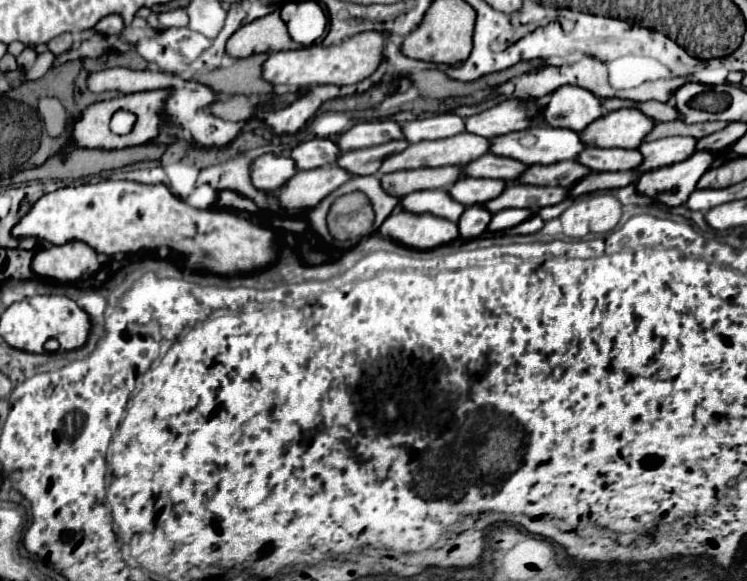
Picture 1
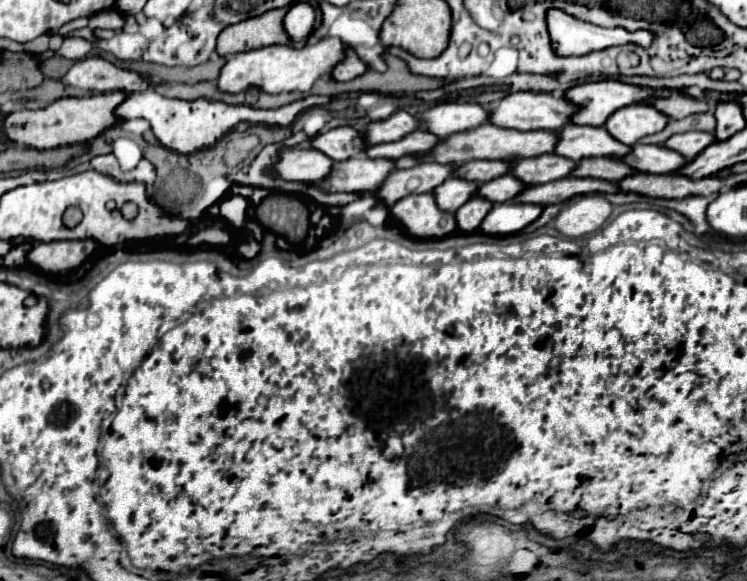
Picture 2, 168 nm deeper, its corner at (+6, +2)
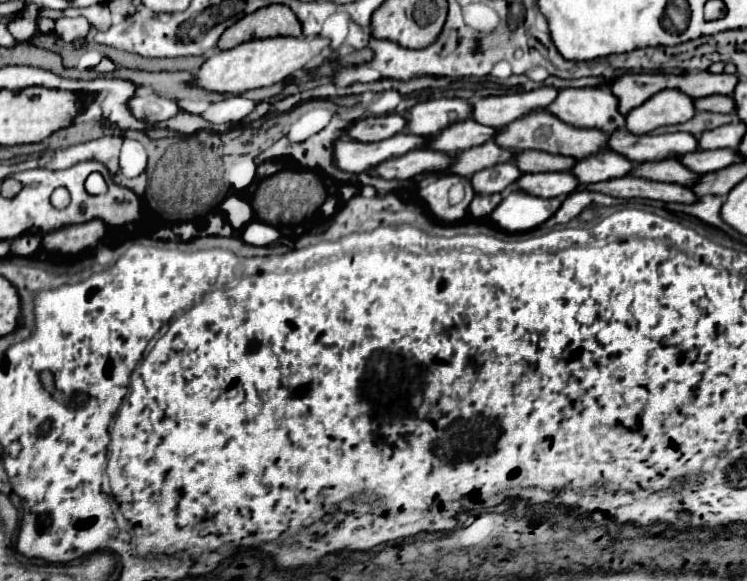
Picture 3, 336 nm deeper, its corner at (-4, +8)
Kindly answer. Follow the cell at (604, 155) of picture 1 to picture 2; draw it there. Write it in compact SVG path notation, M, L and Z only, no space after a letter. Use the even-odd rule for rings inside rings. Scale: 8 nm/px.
M635 144L633 152L627 154L623 158L623 162L635 170L647 172L647 174L675 174L691 160L687 160L685 156L677 154L675 150L671 150L667 146Z

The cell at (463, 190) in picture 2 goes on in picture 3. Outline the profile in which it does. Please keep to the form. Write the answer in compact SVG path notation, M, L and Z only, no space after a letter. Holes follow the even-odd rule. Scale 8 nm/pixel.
M505 162L505 164L495 164L491 168L475 172L475 176L471 176L469 182L475 194L495 194L495 192L503 192L519 176L521 172L515 168L515 164Z

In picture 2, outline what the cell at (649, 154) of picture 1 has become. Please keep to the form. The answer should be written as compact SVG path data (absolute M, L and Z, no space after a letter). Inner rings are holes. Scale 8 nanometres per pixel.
M685 132L685 134L675 134L671 136L665 146L683 154L685 158L695 158L697 154L701 154L707 146L715 144L717 138L715 134L709 132Z

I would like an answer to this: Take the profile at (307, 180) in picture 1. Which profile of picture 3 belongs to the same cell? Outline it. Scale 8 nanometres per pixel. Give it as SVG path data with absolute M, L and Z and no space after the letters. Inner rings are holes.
M417 148L403 156L395 156L391 160L385 160L383 164L377 164L371 172L385 180L407 180L413 176L419 176L423 172L443 172L451 164L451 156L445 152L425 150Z

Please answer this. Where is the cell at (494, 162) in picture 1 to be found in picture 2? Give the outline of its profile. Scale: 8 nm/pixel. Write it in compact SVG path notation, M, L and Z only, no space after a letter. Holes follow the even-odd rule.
M543 154L537 158L511 158L513 176L523 180L525 184L545 184L571 176L577 168L577 162L569 158L561 158L557 154Z

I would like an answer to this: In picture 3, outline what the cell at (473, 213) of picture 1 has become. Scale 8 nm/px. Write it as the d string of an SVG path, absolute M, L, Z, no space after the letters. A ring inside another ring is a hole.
M501 194L475 196L475 198L471 200L471 204L469 204L469 214L471 214L475 220L485 218L485 216L489 216L489 214L499 206L499 202L501 202L501 200L503 200L503 196L501 196Z

